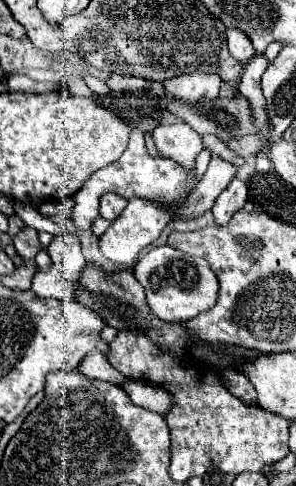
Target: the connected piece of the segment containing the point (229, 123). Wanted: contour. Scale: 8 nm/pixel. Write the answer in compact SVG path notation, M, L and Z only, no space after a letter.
M162 93L162 101L168 103L168 111L178 115L184 123L188 123L196 133L206 135L212 133L216 137L220 137L236 155L240 157L248 157L248 155L258 155L262 151L262 139L258 135L258 129L254 129L252 123L252 115L250 113L250 105L244 97L232 97L232 99L220 99L216 97L214 101L206 101L202 105L178 105L176 101L166 101L166 95Z

